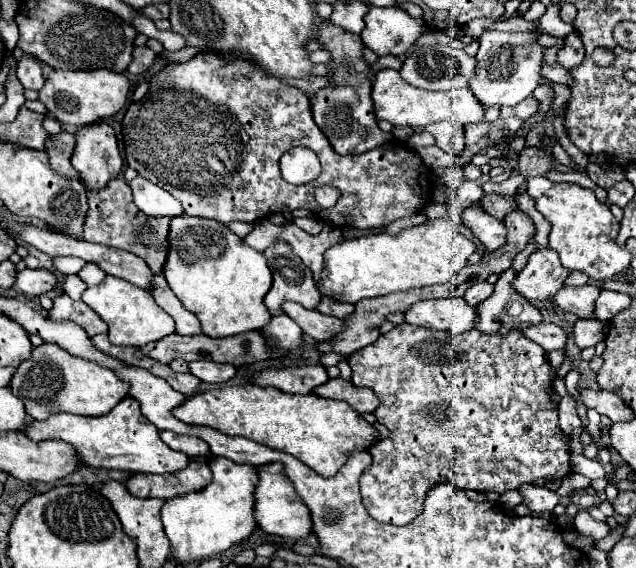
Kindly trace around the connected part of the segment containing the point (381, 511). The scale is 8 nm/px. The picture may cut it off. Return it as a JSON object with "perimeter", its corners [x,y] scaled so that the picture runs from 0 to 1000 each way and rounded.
{"perimeter":[[[627,570],[618,581],[599,588],[586,606],[577,609],[577,616],[555,620],[546,637],[549,637],[552,655],[555,655],[552,673],[558,680],[583,683],[590,690],[590,697],[596,701],[596,715],[590,718],[586,729],[590,729],[593,743],[599,743],[605,754],[612,754],[612,771],[602,771],[599,778],[593,778],[580,792],[580,799],[586,803],[586,813],[568,835],[568,845],[564,845],[571,887],[574,887],[577,901],[593,919],[621,923],[621,926],[643,923],[649,912],[656,912],[659,901],[665,901],[665,884],[668,884],[671,866],[693,849],[712,852],[719,863],[750,863],[750,866],[781,866],[781,870],[788,870],[788,866],[797,866],[797,863],[810,863],[819,852],[844,849],[847,842],[882,845],[901,827],[898,824],[898,803],[895,803],[895,778],[898,775],[885,761],[879,761],[876,711],[866,704],[866,690],[863,690],[863,687],[869,687],[869,669],[873,669],[876,655],[863,644],[860,620],[847,606],[838,606],[825,592],[819,592],[819,585],[803,581],[797,592],[788,592],[788,588],[759,588],[753,581],[737,581],[737,585],[728,585],[722,592],[706,592],[706,585],[687,585],[687,581],[671,581],[671,577],[659,577],[659,574]]]}

